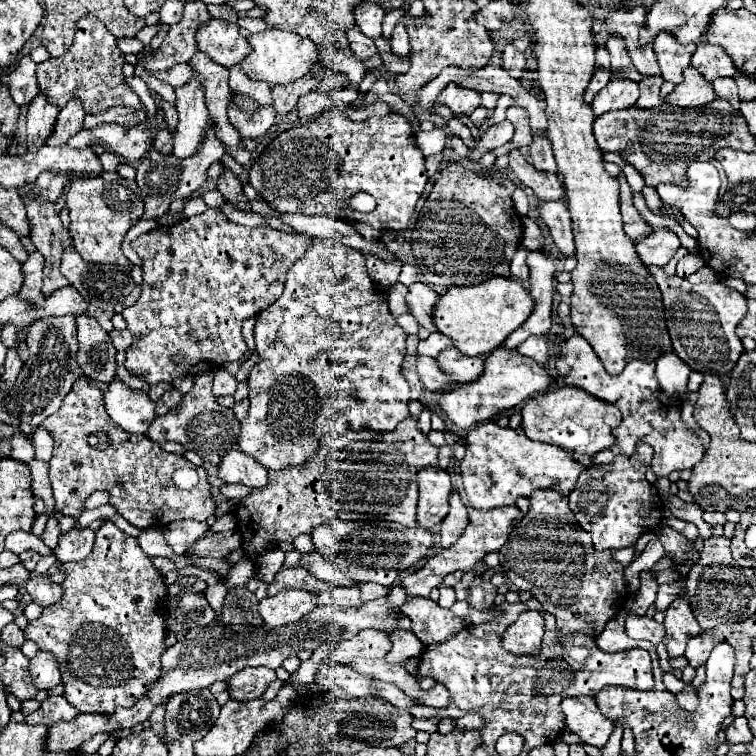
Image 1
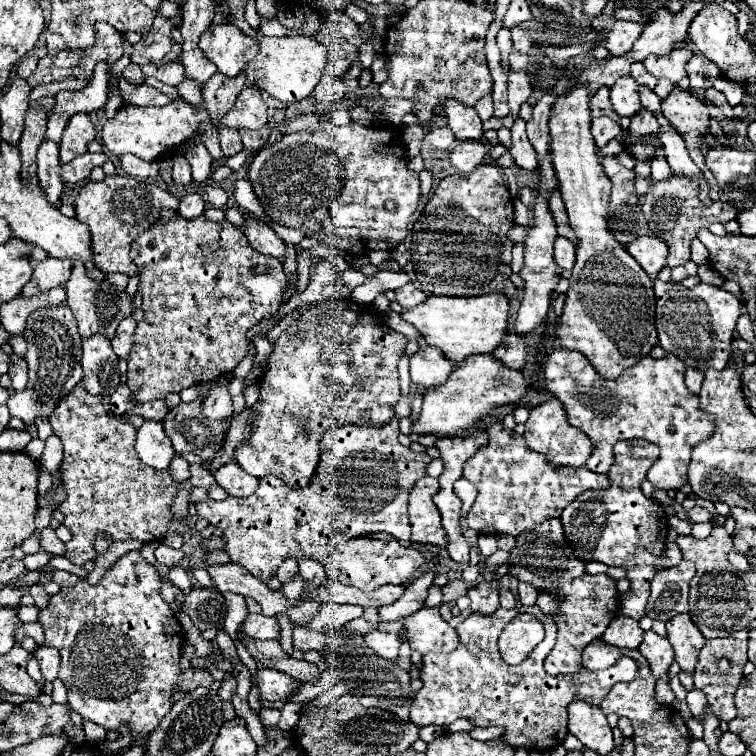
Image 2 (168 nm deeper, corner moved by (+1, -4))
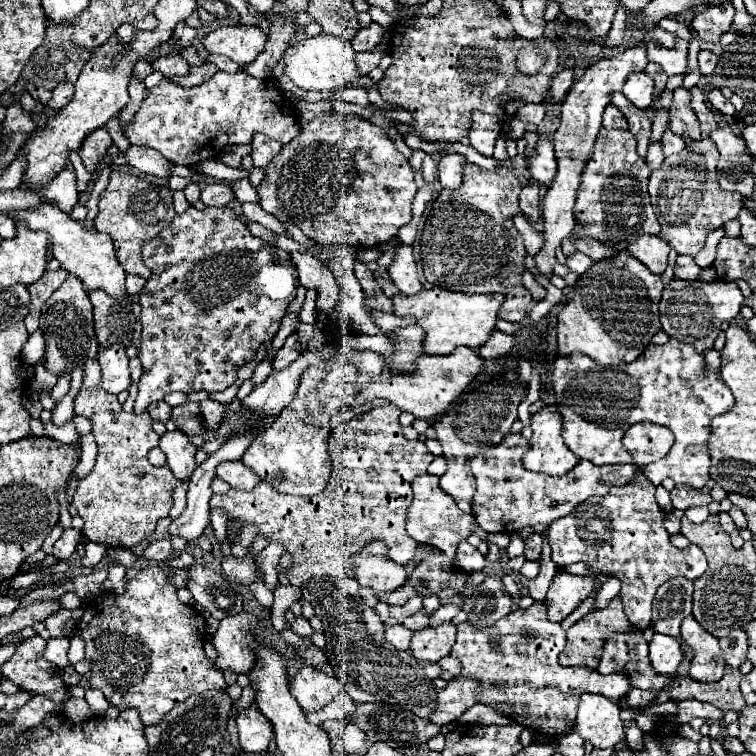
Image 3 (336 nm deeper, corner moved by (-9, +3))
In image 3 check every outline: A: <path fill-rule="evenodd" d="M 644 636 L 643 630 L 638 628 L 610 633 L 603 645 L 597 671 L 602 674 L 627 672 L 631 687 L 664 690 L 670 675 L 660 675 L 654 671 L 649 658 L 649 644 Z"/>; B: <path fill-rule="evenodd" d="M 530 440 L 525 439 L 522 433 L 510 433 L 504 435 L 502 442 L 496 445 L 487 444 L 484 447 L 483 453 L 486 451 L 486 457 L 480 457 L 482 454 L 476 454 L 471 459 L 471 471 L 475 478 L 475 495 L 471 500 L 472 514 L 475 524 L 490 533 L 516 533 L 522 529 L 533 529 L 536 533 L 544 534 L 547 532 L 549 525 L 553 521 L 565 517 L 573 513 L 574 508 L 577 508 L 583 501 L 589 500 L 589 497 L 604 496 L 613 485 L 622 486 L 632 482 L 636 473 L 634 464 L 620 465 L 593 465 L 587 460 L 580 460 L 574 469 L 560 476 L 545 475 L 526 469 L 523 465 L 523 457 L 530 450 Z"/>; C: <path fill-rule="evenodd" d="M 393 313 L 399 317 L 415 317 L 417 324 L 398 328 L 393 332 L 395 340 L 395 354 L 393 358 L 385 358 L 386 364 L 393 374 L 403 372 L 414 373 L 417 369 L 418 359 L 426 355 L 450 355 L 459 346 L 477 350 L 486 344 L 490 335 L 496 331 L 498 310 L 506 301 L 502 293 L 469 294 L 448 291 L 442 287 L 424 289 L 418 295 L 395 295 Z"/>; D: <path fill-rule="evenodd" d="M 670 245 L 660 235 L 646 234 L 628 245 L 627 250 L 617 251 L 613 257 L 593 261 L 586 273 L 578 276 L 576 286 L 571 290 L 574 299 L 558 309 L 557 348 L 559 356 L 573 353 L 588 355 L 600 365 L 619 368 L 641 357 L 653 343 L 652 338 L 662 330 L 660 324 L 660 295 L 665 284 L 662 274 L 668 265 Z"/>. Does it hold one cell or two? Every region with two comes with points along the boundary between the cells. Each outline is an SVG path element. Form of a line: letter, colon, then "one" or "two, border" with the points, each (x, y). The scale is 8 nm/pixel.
A: one
B: one
C: two, border (416, 324), (424, 332), (422, 346), (427, 354)
D: two, border (626, 250), (652, 272), (661, 276)

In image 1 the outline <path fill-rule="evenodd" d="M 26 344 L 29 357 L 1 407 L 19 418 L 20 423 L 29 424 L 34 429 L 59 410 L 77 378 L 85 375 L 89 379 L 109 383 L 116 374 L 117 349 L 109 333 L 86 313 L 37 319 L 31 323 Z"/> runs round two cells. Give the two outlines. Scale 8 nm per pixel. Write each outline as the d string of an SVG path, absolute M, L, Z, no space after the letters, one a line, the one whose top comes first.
M86 313L75 315L74 319L78 338L76 357L83 375L109 383L116 374L117 353L109 333Z
M75 315L60 317L47 316L31 323L29 333L26 337L29 357L23 363L23 369L20 370L15 383L9 388L9 393L1 405L11 416L19 418L20 423L29 424L34 429L41 426L45 418L48 418L48 416L55 414L59 410L63 399L73 387L75 380L83 376L76 357L78 352L78 338L74 318Z

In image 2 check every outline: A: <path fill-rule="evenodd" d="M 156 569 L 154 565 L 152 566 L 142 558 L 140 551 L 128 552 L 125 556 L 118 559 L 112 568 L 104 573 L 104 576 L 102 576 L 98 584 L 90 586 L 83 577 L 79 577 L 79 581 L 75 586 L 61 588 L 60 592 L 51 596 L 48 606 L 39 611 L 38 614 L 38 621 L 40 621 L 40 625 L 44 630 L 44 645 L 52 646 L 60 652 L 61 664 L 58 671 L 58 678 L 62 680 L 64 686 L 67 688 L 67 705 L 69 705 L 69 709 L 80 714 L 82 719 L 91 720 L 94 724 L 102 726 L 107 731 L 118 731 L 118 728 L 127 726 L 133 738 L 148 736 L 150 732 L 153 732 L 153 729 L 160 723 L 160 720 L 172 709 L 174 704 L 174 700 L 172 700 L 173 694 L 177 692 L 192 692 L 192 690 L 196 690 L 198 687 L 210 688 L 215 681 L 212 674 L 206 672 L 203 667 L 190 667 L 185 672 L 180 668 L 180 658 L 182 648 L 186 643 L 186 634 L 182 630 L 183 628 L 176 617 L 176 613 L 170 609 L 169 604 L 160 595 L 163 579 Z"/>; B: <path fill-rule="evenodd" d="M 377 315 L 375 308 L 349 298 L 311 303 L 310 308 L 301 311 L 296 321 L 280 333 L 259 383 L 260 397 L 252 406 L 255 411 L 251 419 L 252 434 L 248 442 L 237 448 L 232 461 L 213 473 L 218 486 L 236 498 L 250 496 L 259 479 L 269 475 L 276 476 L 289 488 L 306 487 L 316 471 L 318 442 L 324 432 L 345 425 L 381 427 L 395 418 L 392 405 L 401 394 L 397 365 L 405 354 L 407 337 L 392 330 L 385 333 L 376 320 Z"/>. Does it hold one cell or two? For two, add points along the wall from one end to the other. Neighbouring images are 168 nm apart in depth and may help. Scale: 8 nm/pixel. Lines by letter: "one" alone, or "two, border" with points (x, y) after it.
A: one
B: two, border (234, 458), (246, 472), (258, 479)

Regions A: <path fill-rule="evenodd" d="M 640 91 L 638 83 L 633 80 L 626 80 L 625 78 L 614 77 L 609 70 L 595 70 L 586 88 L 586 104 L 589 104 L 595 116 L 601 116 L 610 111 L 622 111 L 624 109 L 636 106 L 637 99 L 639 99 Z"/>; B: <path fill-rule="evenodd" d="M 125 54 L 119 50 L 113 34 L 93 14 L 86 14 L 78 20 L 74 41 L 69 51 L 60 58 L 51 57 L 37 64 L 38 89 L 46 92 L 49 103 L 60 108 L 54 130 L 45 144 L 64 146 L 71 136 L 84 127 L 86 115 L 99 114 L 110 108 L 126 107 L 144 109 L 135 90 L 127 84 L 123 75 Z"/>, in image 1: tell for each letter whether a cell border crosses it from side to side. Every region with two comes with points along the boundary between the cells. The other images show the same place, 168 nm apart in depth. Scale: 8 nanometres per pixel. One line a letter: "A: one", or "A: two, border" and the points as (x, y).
A: two, border (613, 76), (593, 97), (590, 104)
B: two, border (60, 108), (69, 99), (77, 98), (86, 114)

